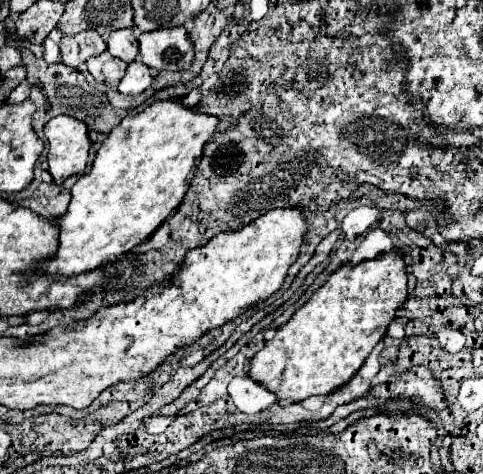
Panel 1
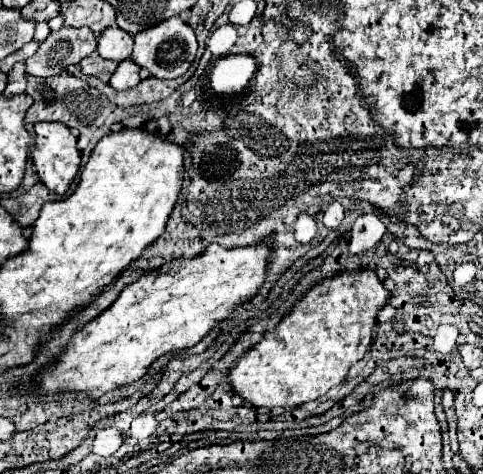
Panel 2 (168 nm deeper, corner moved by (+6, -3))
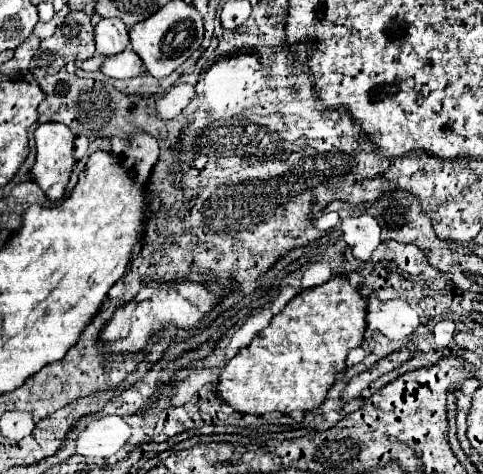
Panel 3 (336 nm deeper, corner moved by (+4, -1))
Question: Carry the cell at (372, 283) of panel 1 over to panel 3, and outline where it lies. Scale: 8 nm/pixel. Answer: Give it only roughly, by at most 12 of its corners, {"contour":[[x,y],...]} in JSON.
{"contour":[[346,275],[300,291],[218,379],[240,413],[318,407],[366,331]]}

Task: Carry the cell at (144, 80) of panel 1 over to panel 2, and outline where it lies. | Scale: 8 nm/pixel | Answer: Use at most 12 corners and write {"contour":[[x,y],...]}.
{"contour":[[132,59],[118,63],[110,77],[116,91],[140,83],[140,67]]}

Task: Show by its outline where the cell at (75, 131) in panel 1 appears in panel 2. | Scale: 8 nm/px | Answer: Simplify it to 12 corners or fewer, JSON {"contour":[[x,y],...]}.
{"contour":[[62,123],[34,125],[32,161],[64,195],[80,171],[76,137]]}

